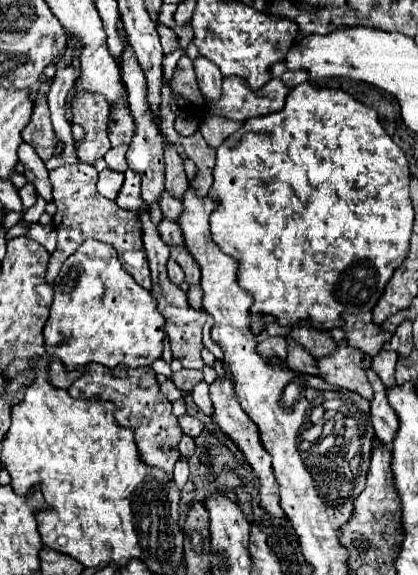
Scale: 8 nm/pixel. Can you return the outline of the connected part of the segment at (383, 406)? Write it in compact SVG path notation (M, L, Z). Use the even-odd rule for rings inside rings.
M370 371L368 373L368 381L374 389L374 399L370 403L370 413L372 413L372 425L376 429L376 437L384 443L390 445L398 433L398 415L394 413L394 409L390 409L388 399L386 399L386 387L382 385L380 377Z

